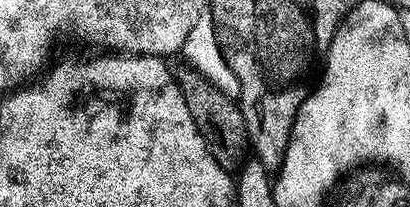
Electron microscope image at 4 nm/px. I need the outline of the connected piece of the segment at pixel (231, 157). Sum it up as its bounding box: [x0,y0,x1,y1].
[177,65,252,173]

